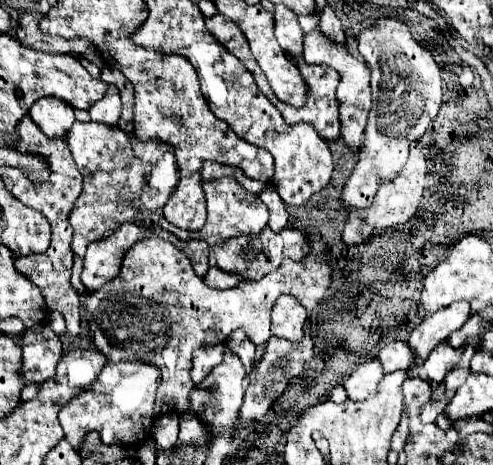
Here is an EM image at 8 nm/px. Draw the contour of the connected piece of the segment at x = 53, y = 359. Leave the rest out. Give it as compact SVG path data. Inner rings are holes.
M47 322L25 330L21 338L23 364L19 376L25 382L43 384L55 376L55 366L63 356L59 336L49 328Z

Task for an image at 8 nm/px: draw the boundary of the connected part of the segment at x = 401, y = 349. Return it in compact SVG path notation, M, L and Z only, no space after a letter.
M389 342L385 348L379 350L377 360L381 362L383 372L389 374L411 366L411 350L407 350L405 342Z

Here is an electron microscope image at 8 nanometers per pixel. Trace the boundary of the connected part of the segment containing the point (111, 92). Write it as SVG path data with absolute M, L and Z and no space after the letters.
M109 86L103 100L99 100L95 106L91 106L91 120L97 122L117 122L121 114L121 102L119 102L119 90L115 86Z

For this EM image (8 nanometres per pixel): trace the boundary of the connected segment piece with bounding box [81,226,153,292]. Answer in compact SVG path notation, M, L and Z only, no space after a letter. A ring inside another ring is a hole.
M121 226L109 238L91 243L85 254L85 268L81 274L81 282L85 284L85 288L93 292L115 278L119 274L125 252L135 242L149 238L151 234L151 230L143 230L141 226Z

